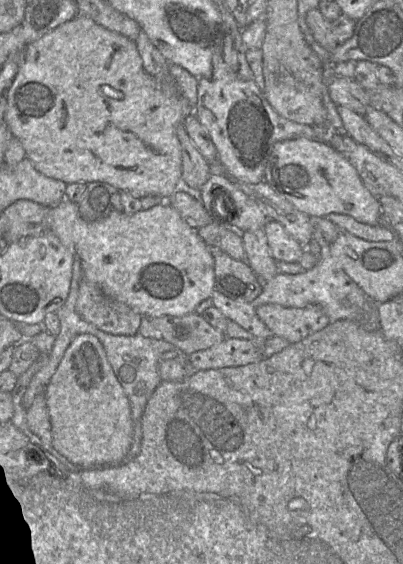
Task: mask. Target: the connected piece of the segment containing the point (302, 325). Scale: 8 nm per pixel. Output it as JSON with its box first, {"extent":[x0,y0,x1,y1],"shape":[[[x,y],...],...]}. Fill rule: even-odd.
{"extent":[256,304,330,343],"shape":[[[264,304],[256,307],[256,314],[274,336],[284,338],[290,343],[301,341],[330,322],[318,304],[303,308]]]}

